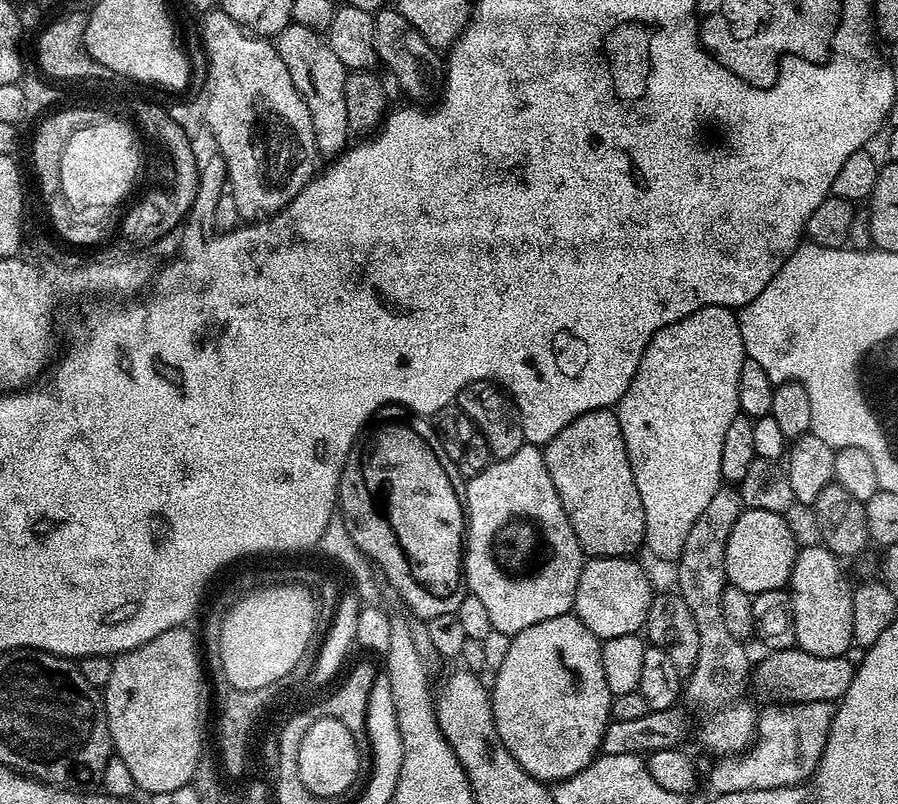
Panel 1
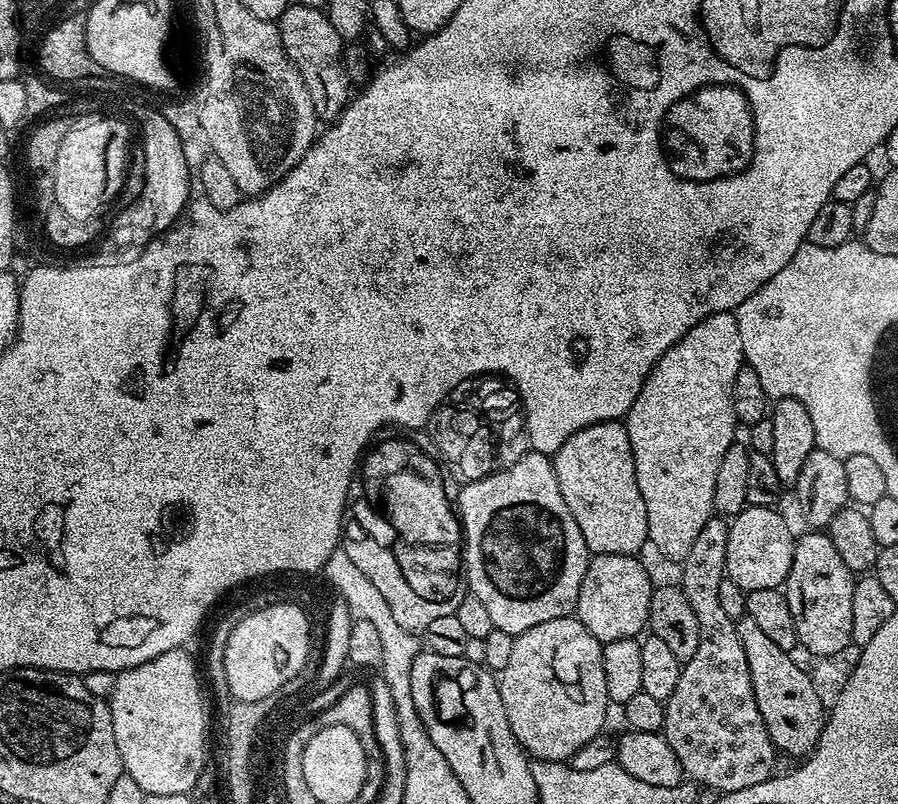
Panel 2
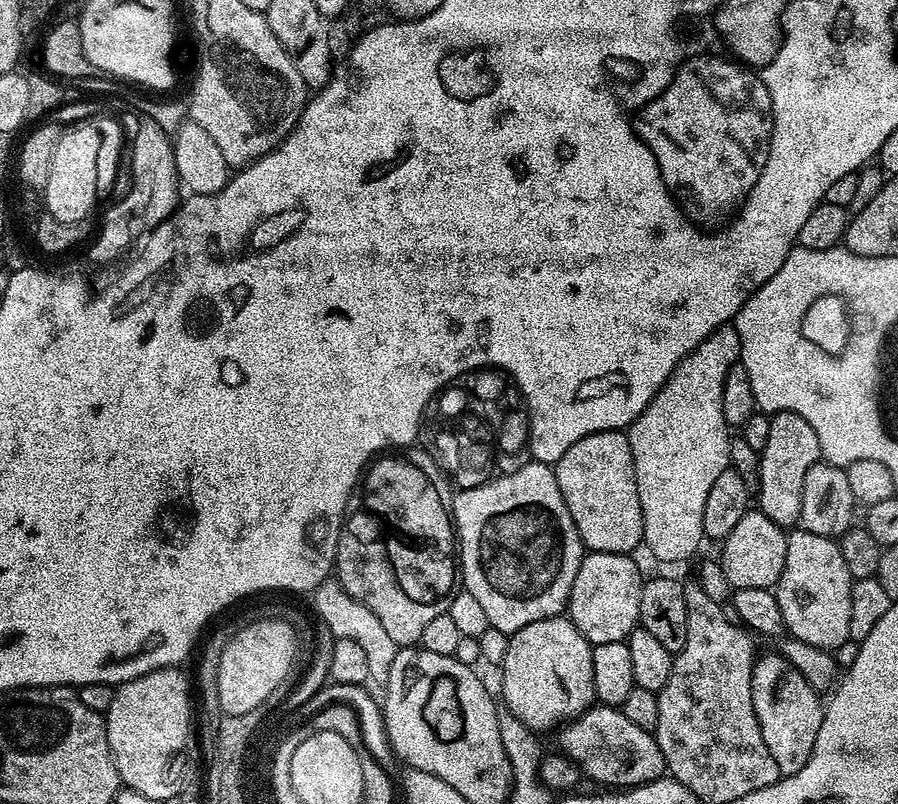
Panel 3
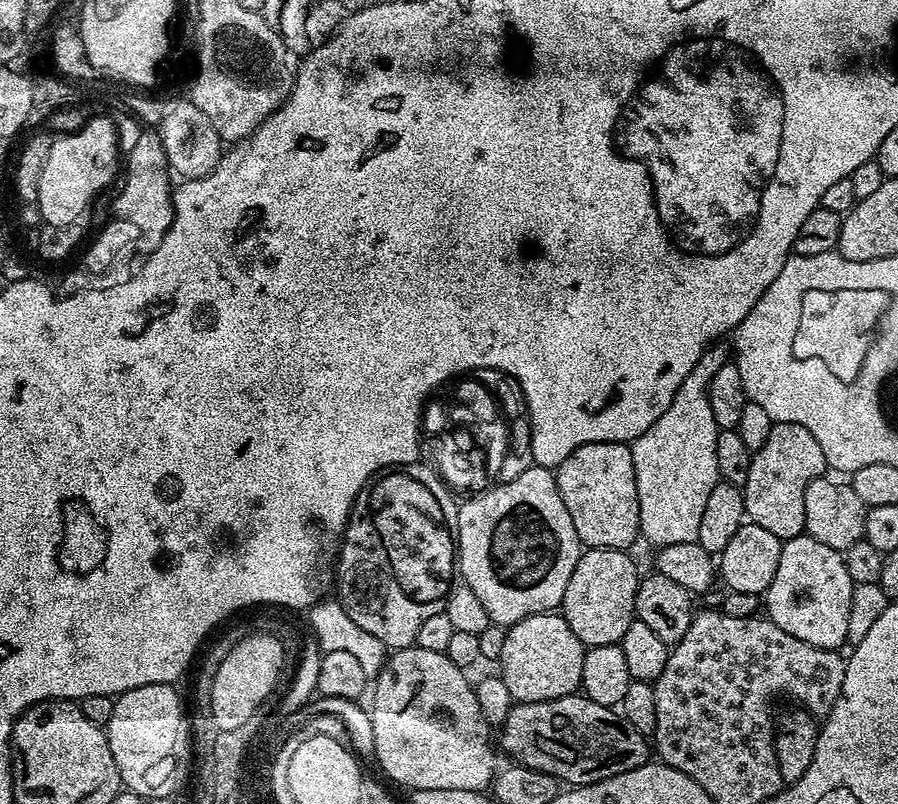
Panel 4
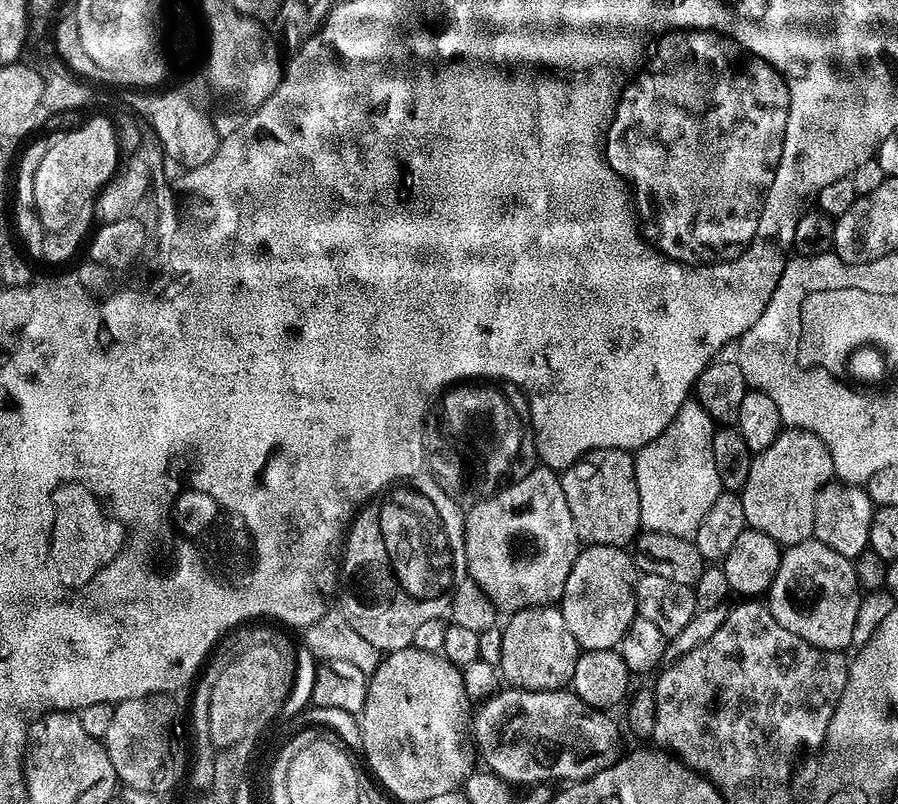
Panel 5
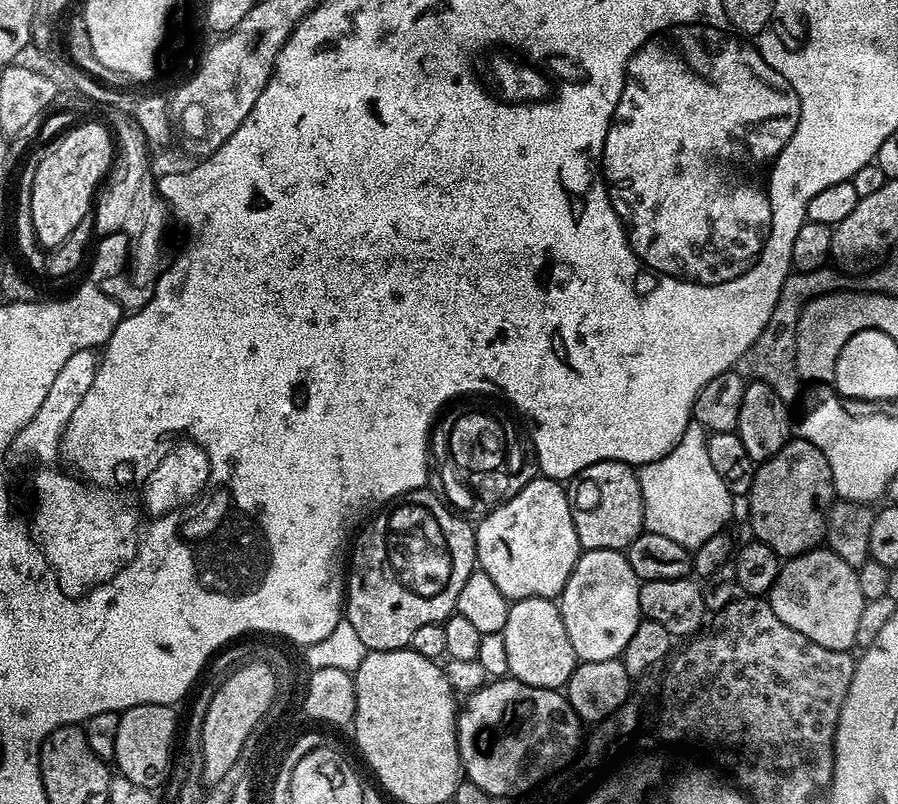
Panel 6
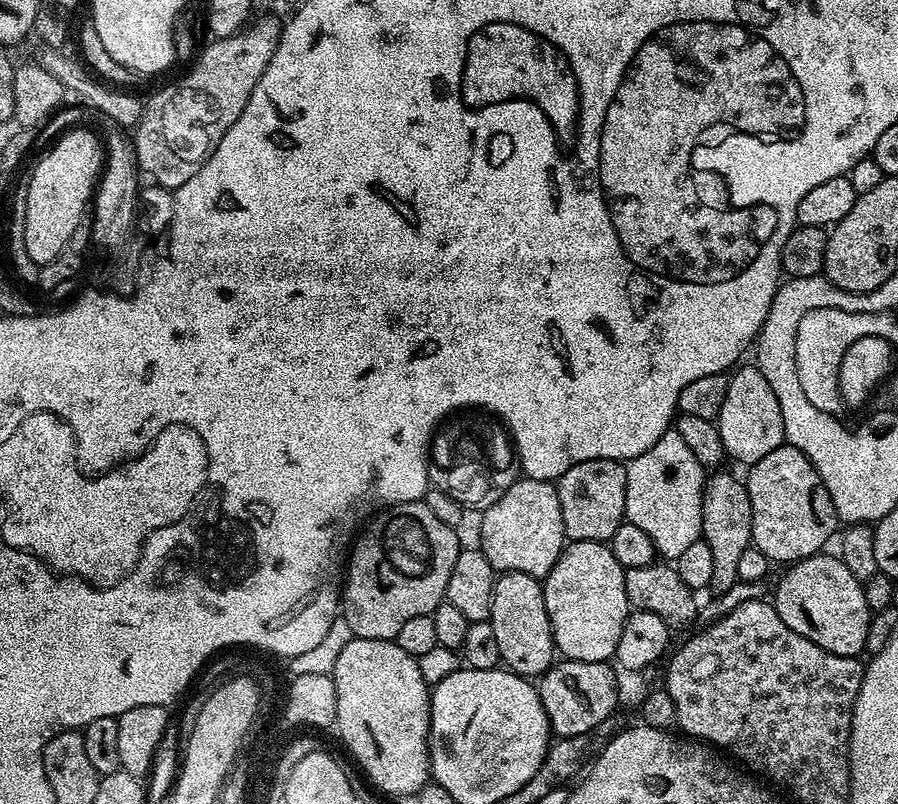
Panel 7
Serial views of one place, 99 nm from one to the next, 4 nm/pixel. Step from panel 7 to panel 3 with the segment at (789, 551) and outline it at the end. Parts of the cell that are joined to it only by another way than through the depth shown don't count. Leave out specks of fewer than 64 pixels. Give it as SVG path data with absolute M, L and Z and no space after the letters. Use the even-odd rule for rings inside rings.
M774 412L770 416L770 435L766 437L766 446L760 454L760 479L758 489L760 493L755 493L754 500L758 503L758 510L770 518L778 527L788 530L800 523L800 511L802 510L802 482L806 482L806 474L810 466L821 463L822 457L818 446L818 434L814 434L814 426L806 422L793 412Z

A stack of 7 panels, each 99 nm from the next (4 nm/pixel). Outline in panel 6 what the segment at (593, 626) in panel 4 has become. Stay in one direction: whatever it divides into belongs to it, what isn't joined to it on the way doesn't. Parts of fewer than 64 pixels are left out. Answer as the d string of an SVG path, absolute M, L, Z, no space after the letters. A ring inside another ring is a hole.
M589 548L581 551L570 570L558 603L566 638L574 646L580 662L604 662L623 657L626 642L641 622L638 594L642 581L630 570L623 551L614 548Z

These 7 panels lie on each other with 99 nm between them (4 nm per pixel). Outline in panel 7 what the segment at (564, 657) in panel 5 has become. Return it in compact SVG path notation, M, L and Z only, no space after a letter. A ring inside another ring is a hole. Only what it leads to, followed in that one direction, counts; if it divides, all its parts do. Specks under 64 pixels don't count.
M501 572L497 575L492 595L492 625L498 637L498 654L503 667L525 678L539 678L557 659L556 643L546 614L541 581L530 574Z

